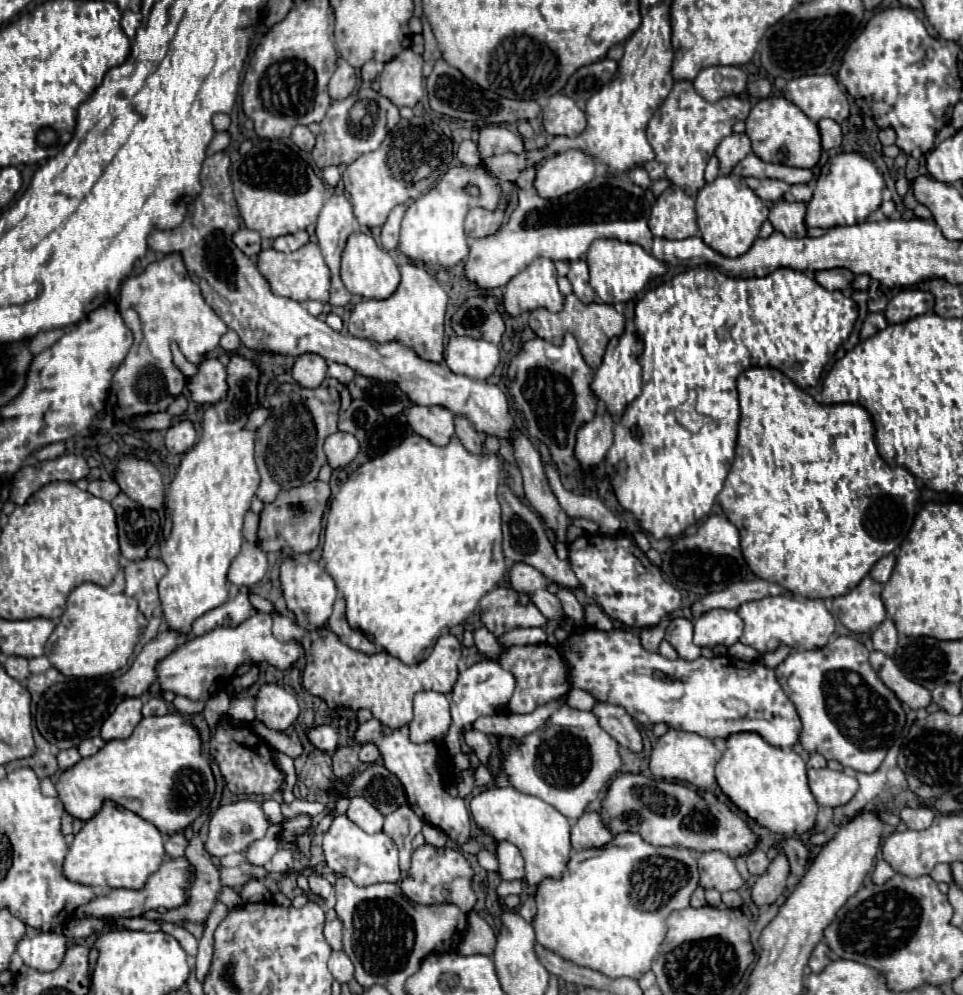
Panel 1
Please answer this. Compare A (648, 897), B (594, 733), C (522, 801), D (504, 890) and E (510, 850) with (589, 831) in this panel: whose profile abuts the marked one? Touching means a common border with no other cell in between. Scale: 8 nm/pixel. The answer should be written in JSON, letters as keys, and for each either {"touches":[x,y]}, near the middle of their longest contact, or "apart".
{"A":{"touches":[594,847]},"B":{"touches":[578,817]},"C":{"touches":[571,836]},"D":"apart","E":"apart"}

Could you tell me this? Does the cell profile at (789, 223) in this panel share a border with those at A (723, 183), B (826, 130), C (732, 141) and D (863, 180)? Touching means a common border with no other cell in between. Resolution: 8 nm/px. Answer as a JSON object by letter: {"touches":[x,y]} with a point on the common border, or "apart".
{"A":{"touches":[768,212]},"B":"apart","C":"apart","D":{"touches":[804,216]}}

